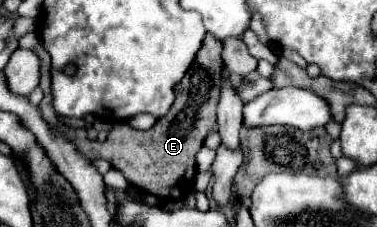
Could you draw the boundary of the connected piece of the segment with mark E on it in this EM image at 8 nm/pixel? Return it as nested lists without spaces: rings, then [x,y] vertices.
[[[205,34],[203,44],[201,44],[191,68],[185,72],[183,80],[177,84],[177,98],[175,98],[171,110],[163,118],[159,118],[153,128],[135,130],[129,124],[115,124],[105,142],[89,140],[85,136],[83,128],[67,128],[67,126],[55,124],[55,110],[51,104],[53,96],[51,96],[51,82],[49,82],[51,58],[43,50],[43,46],[33,46],[31,50],[41,60],[39,86],[45,94],[45,98],[39,102],[39,112],[41,112],[43,120],[51,128],[55,128],[59,134],[69,138],[83,156],[87,156],[91,160],[103,158],[103,160],[111,162],[113,168],[123,172],[123,176],[127,178],[127,182],[131,186],[135,186],[143,192],[149,192],[153,196],[159,196],[159,198],[177,200],[193,188],[193,178],[197,174],[195,156],[197,156],[199,148],[203,146],[203,138],[207,136],[207,132],[217,130],[215,110],[219,104],[219,88],[221,88],[221,42],[219,40],[215,40],[211,34]]]

